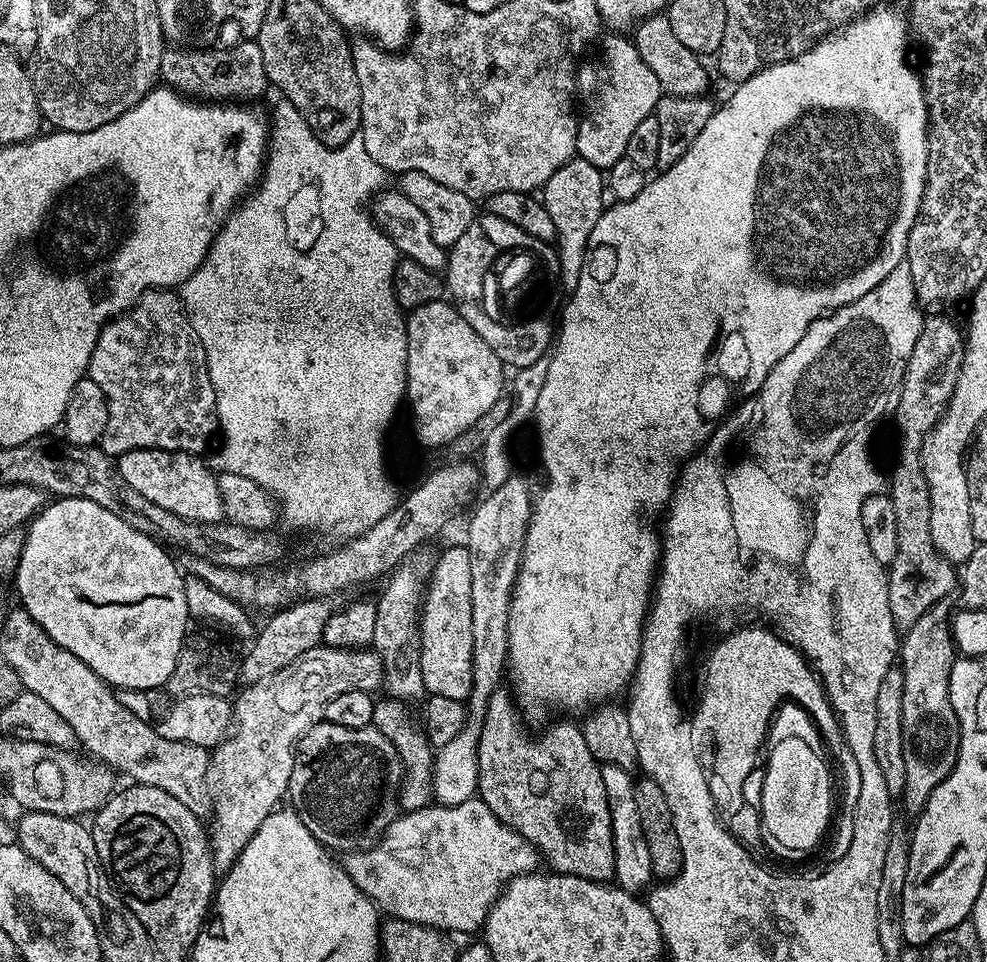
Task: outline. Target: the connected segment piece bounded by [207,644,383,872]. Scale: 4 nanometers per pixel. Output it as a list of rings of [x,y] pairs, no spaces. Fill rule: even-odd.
[[[319,644],[300,654],[282,670],[269,678],[245,685],[233,701],[233,730],[229,737],[217,745],[209,755],[207,782],[215,800],[212,804],[212,828],[209,829],[209,844],[217,871],[228,871],[250,838],[264,824],[270,813],[279,807],[279,800],[287,795],[293,776],[298,744],[304,734],[324,720],[326,705],[347,690],[377,691],[383,683],[383,668],[380,658],[371,649],[349,649]]]

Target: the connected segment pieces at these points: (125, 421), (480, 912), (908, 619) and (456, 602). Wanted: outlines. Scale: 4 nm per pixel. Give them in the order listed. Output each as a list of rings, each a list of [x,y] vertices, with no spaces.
[[[153,288],[147,292],[143,292],[140,295],[140,299],[131,308],[127,308],[118,316],[113,316],[98,334],[98,342],[94,346],[92,357],[88,363],[87,375],[94,382],[98,382],[98,386],[102,386],[102,394],[106,394],[108,421],[106,422],[106,430],[102,434],[98,446],[110,457],[118,458],[130,450],[146,450],[147,448],[204,454],[204,451],[208,448],[208,443],[215,436],[217,439],[220,419],[218,418],[218,410],[216,409],[216,391],[210,382],[210,370],[206,366],[206,350],[202,350],[202,342],[190,322],[188,311],[184,309],[184,302],[175,291],[167,288]]]
[[[478,798],[461,805],[442,805],[419,808],[417,812],[404,812],[397,816],[384,835],[367,850],[353,850],[343,857],[348,876],[362,889],[373,904],[389,917],[425,924],[449,934],[456,932],[479,933],[484,927],[488,911],[504,887],[515,876],[526,876],[537,871],[536,863],[542,857],[530,841],[515,828],[506,826]]]
[[[932,316],[920,325],[918,342],[914,342],[914,350],[908,359],[906,374],[902,378],[898,406],[894,413],[896,420],[896,448],[900,453],[888,460],[886,480],[892,483],[890,495],[894,502],[894,518],[898,522],[898,554],[894,554],[894,562],[887,565],[888,597],[890,598],[890,614],[894,618],[897,629],[901,633],[908,632],[922,614],[926,614],[934,605],[947,601],[948,595],[953,595],[958,584],[958,572],[953,564],[932,544],[930,534],[930,492],[928,483],[922,470],[920,461],[920,447],[924,445],[924,438],[931,432],[934,425],[947,411],[949,399],[952,397],[954,386],[957,384],[958,370],[964,357],[964,336],[954,326],[953,322],[944,316]]]
[[[464,546],[448,548],[435,557],[432,575],[420,606],[420,665],[422,682],[431,695],[466,701],[472,684],[473,631],[470,604],[470,554]]]

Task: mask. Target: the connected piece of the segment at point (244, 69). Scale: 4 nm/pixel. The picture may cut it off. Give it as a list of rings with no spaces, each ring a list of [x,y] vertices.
[[[244,38],[241,41],[241,44],[236,44],[233,48],[169,47],[162,58],[160,80],[189,98],[207,98],[212,102],[244,102],[247,101],[244,100],[247,96],[260,96],[263,94],[264,88],[269,87],[266,66],[262,66],[262,50],[258,50],[255,39]]]

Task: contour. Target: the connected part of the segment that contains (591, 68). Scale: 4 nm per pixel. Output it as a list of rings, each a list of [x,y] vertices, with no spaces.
[[[624,34],[608,35],[612,36],[605,35],[599,41],[600,53],[597,54],[596,60],[590,61],[589,64],[581,63],[576,74],[578,96],[579,99],[584,99],[584,112],[582,108],[576,126],[576,156],[601,170],[612,168],[614,162],[624,159],[626,142],[630,142],[630,133],[642,123],[642,118],[655,113],[662,95],[658,78],[654,78],[654,70],[646,66],[642,54],[638,54],[635,43],[629,37],[627,40],[624,37],[627,35]]]

